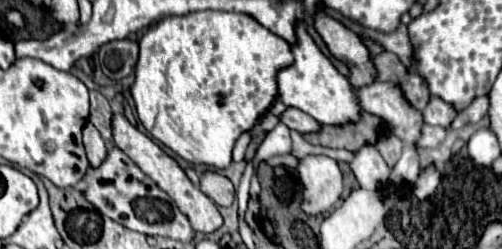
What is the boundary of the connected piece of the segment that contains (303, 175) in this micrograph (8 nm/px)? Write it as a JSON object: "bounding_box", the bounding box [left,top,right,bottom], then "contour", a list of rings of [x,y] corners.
{"bounding_box":[298,156,342,214],"contour":[[[306,156],[298,166],[298,178],[304,186],[302,210],[306,214],[322,214],[332,210],[340,200],[342,172],[334,158]]]}

